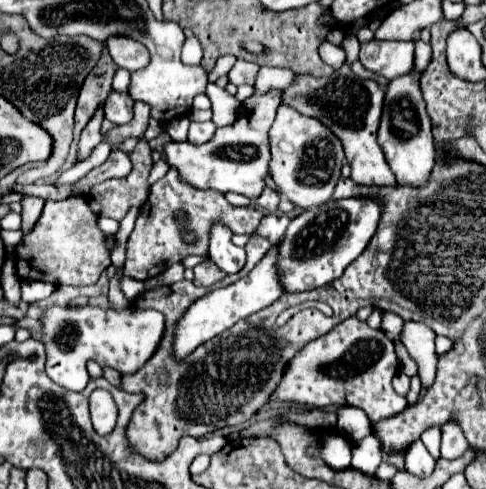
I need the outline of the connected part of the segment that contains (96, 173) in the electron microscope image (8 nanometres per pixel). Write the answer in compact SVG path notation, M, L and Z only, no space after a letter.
M112 150L104 164L94 168L82 178L78 180L74 186L78 192L82 192L84 196L88 196L90 188L98 182L104 182L108 178L123 178L132 170L132 163L129 156L120 150Z

